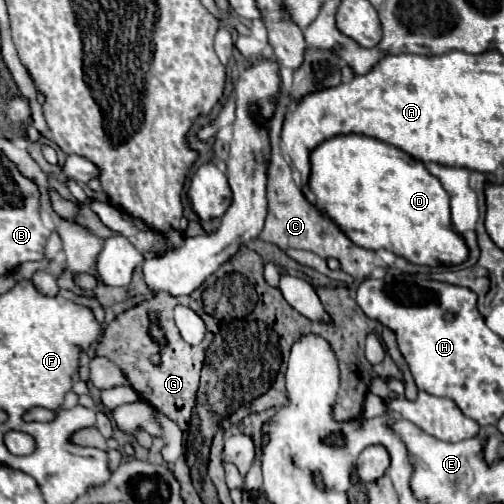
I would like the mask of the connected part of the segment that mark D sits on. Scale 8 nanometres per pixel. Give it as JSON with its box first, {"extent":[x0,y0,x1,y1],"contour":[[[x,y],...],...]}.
{"extent":[308,134,470,266],"contour":[[[346,134],[322,142],[312,152],[310,164],[312,174],[308,188],[314,192],[318,208],[326,210],[354,244],[368,250],[386,248],[412,264],[424,266],[456,266],[466,262],[470,250],[464,238],[452,228],[450,194],[444,190],[440,180],[426,170],[422,160],[416,160],[404,150],[382,140],[360,134]]]}

